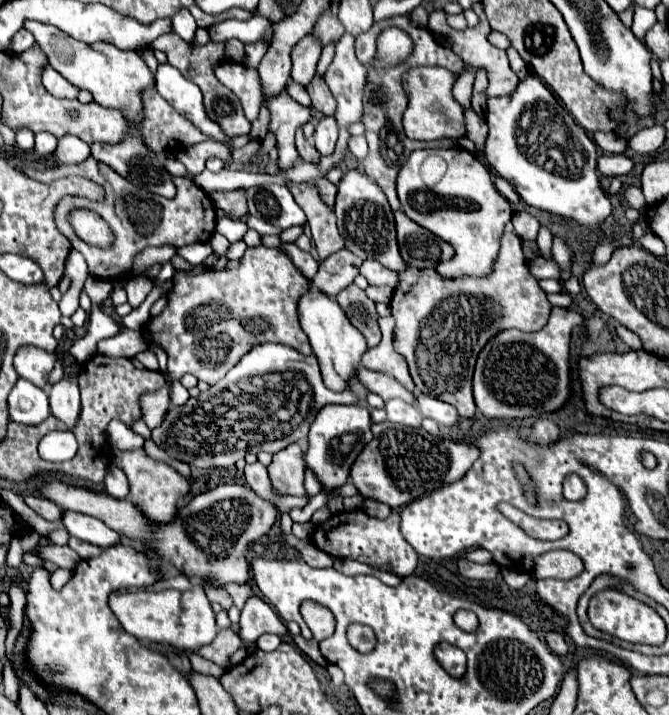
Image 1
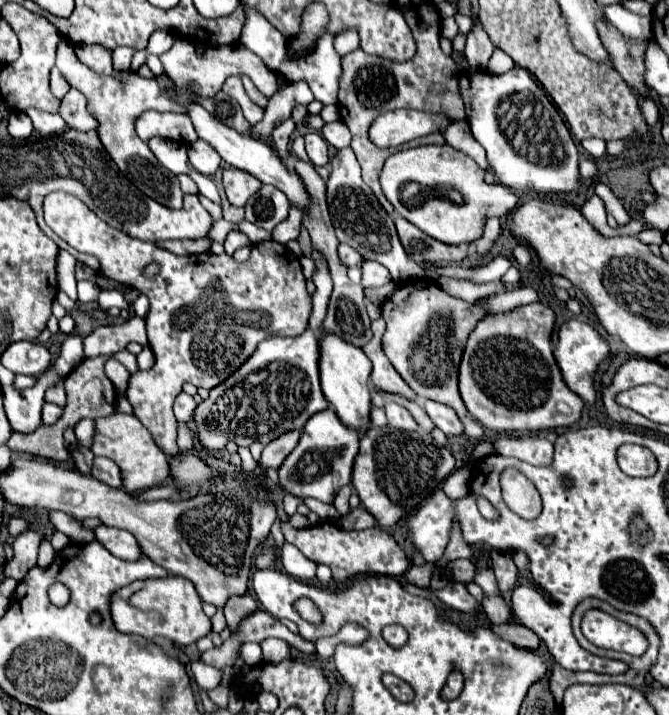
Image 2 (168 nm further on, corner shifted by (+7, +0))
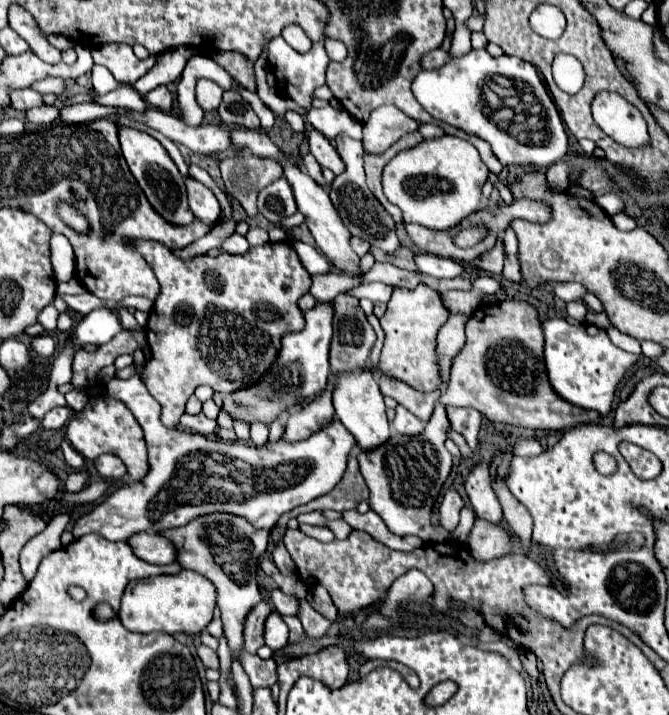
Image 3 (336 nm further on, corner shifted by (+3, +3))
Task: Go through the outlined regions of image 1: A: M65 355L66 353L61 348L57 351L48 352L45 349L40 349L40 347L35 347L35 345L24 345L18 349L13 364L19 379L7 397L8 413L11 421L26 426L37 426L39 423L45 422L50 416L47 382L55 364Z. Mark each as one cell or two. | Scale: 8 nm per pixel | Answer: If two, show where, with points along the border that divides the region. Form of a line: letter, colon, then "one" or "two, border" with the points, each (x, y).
A: two, border (19, 377), (27, 378), (33, 384), (46, 389)

